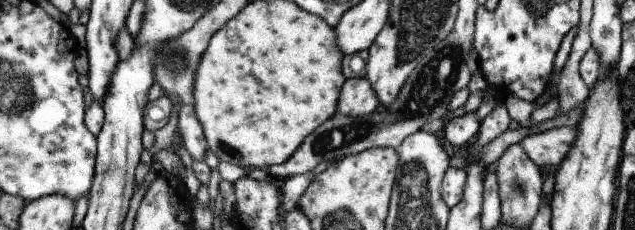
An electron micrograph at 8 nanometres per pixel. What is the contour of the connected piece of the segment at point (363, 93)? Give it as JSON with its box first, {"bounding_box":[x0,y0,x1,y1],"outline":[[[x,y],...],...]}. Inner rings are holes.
{"bounding_box":[336,77,379,117],"outline":[[[365,77],[345,79],[340,88],[336,112],[352,117],[373,112],[379,104],[370,82]]]}

